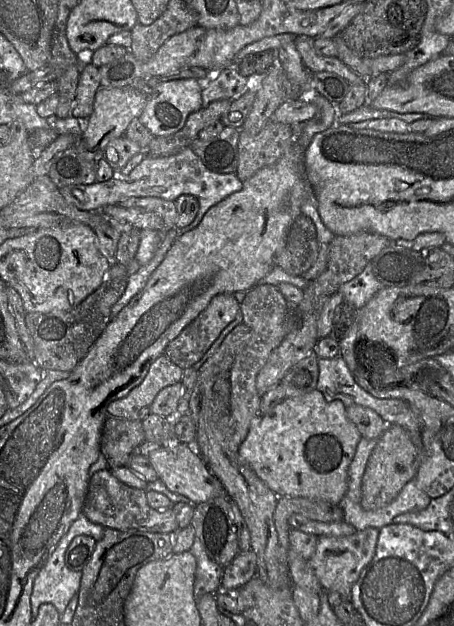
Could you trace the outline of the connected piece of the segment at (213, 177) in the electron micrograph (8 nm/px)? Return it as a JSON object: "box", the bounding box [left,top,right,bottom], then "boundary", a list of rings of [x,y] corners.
{"box":[59,146,243,237],"boundary":[[[188,146],[174,155],[165,157],[146,157],[128,175],[115,174],[105,182],[90,185],[73,185],[59,189],[68,203],[81,211],[98,211],[107,205],[117,205],[129,197],[155,197],[174,202],[181,195],[195,196],[199,201],[199,210],[194,221],[184,228],[176,228],[177,237],[196,228],[205,213],[215,204],[242,189],[243,182],[235,173],[219,174],[204,166],[200,158]]]}

